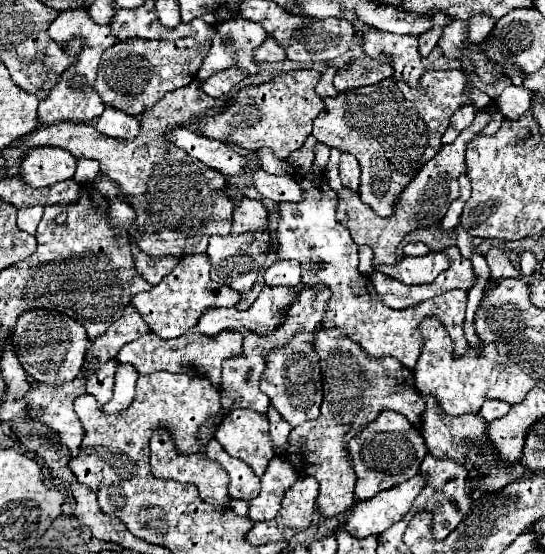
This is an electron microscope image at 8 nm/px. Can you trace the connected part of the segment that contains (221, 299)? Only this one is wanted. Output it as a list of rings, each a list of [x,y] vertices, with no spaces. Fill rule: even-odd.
[[[184,255],[178,267],[164,277],[158,285],[154,285],[150,291],[140,293],[132,299],[132,305],[140,311],[152,333],[156,333],[162,339],[176,338],[178,333],[185,333],[194,327],[205,310],[211,307],[234,307],[240,301],[240,293],[214,283],[208,275],[210,261],[206,255]]]

